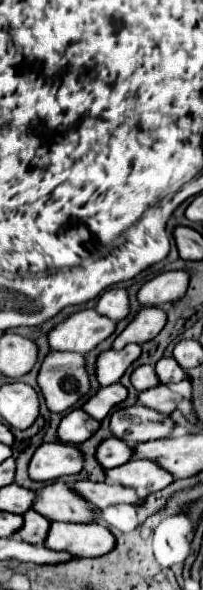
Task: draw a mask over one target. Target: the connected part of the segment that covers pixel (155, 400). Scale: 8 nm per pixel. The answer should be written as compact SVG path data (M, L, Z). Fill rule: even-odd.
M160 384L160 386L154 386L152 390L144 390L140 392L138 396L140 404L148 406L148 408L154 408L156 412L162 412L162 414L172 414L176 410L176 406L184 400L180 394L172 392L168 386Z

